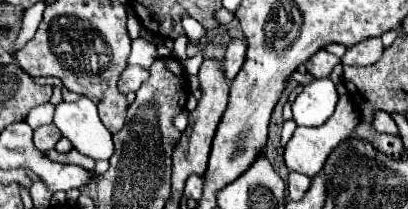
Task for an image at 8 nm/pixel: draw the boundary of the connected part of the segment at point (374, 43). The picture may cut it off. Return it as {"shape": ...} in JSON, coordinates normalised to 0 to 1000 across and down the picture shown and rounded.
{"shape":[[[912,177],[853,225],[848,263],[838,273],[838,301],[843,311],[912,311],[936,273],[936,254],[941,254],[941,215],[931,177]]]}

